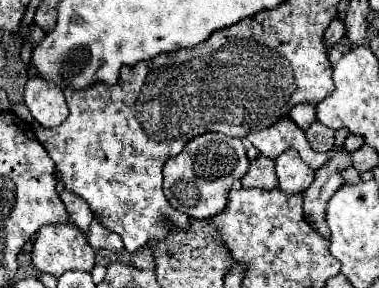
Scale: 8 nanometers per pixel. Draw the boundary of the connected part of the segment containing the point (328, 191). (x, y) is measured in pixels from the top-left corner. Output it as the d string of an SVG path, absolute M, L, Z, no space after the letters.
M343 147L335 149L331 153L331 161L323 165L321 171L315 173L315 181L303 193L305 195L305 205L303 205L305 217L311 223L311 227L315 227L315 231L323 233L325 237L329 237L325 209L327 209L329 199L339 189L339 185L343 185L341 169L347 165L351 165L351 153L347 153Z

